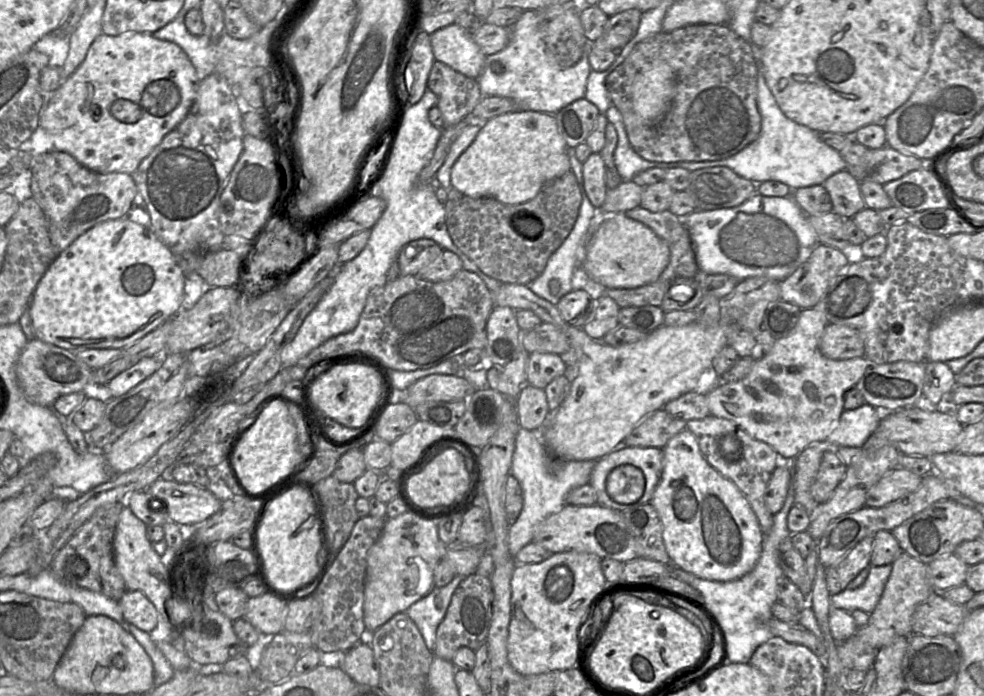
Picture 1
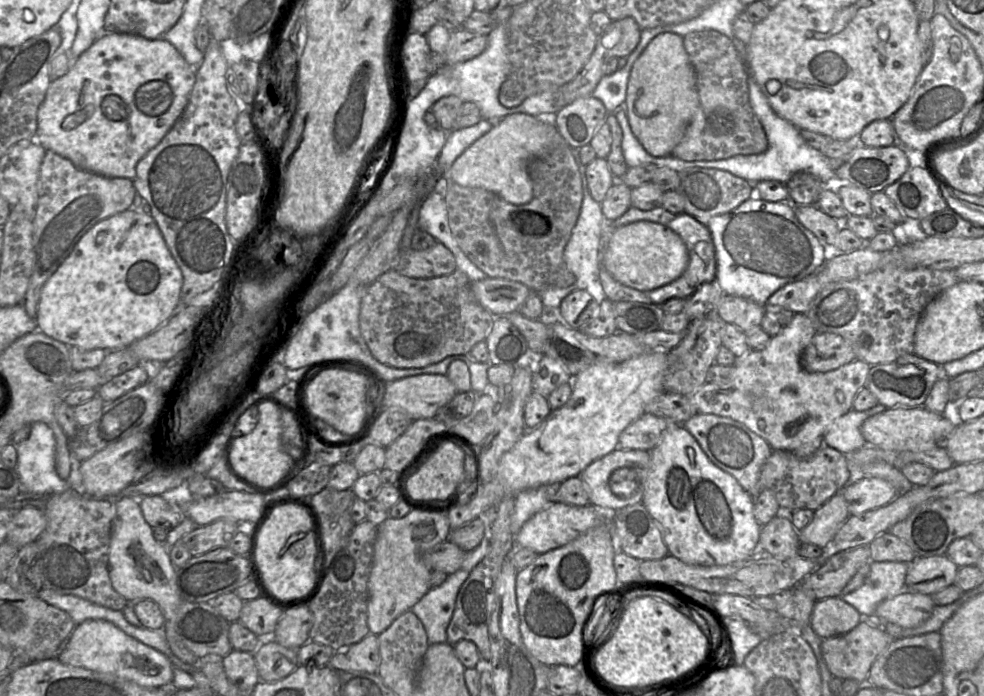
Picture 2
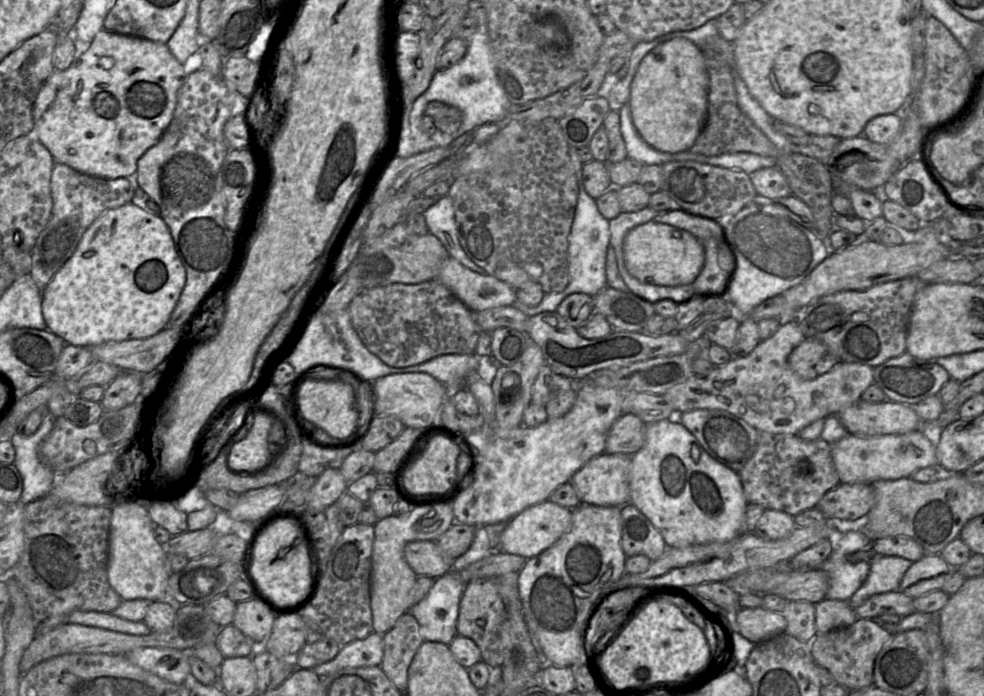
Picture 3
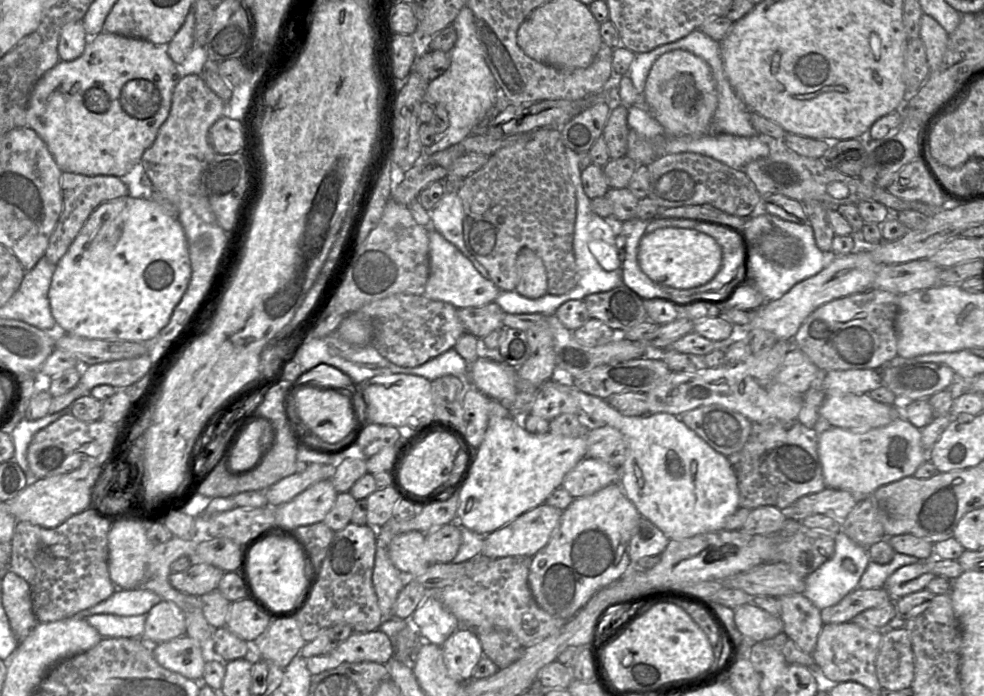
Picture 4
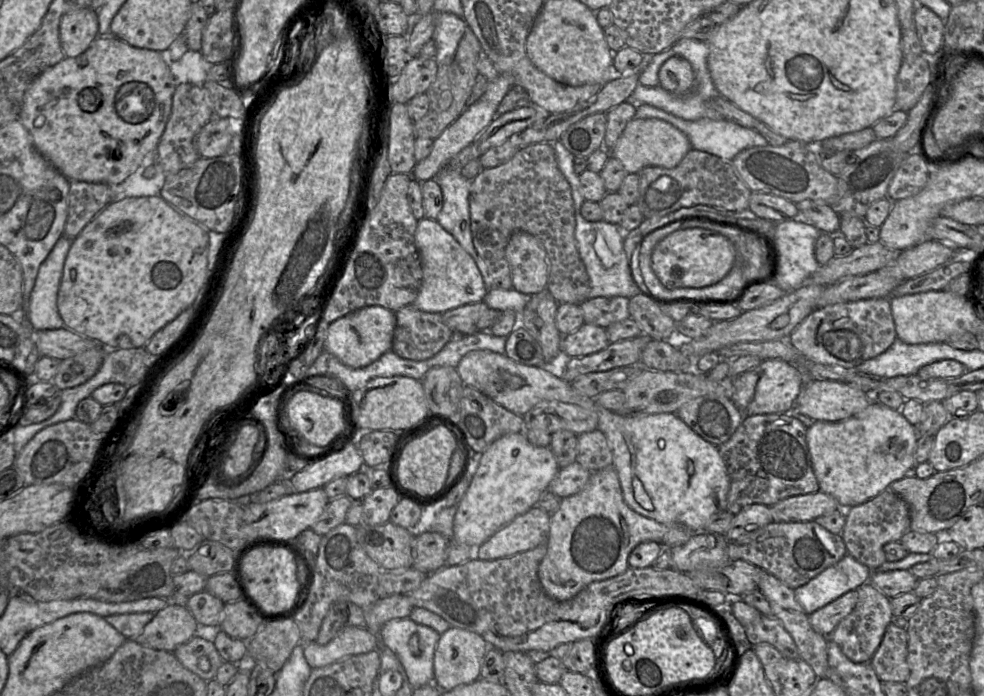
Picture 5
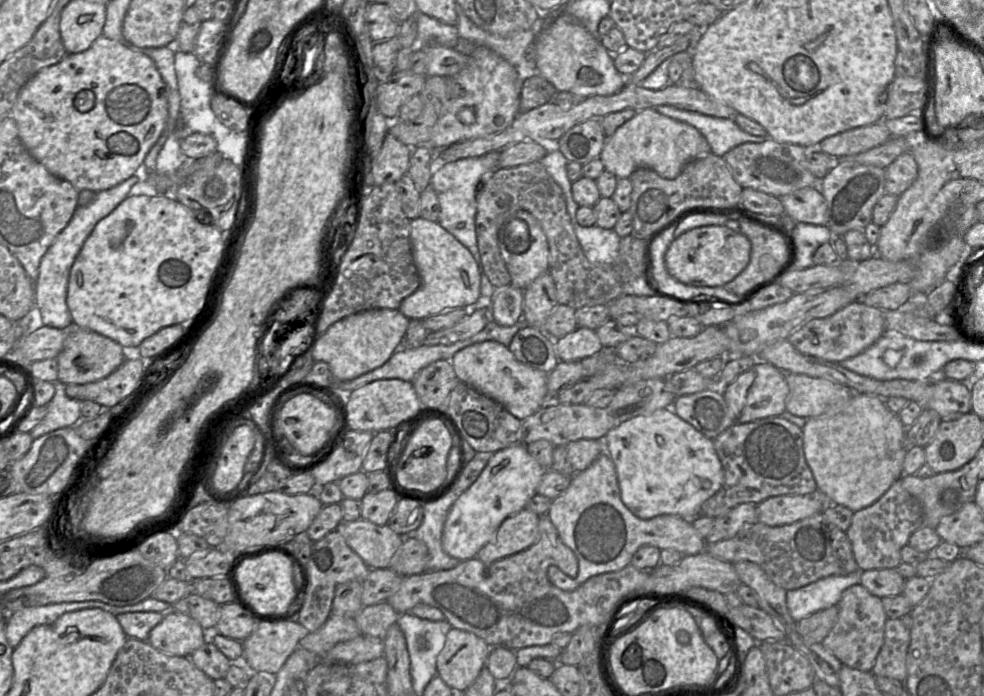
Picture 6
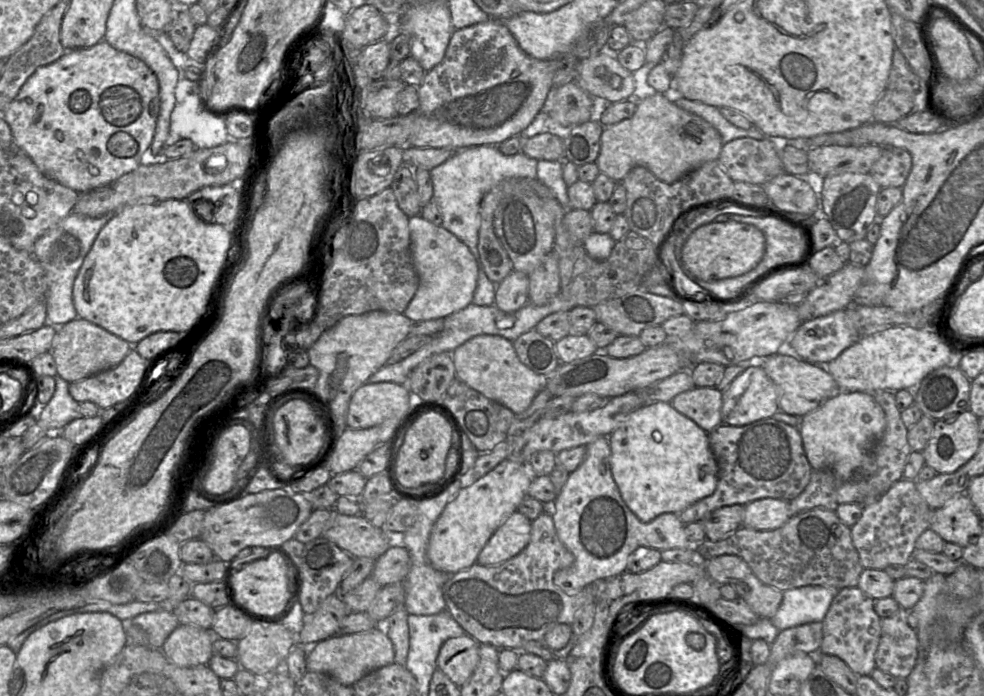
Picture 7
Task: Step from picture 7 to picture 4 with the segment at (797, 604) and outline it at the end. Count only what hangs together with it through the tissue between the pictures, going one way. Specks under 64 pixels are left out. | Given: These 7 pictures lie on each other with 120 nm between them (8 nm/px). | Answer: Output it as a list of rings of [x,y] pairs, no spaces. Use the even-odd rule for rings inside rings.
[[[840,531],[835,534],[834,538],[833,556],[805,577],[803,595],[819,610],[836,605],[847,594],[857,589],[860,579],[870,563],[869,551],[853,542],[844,532]]]

